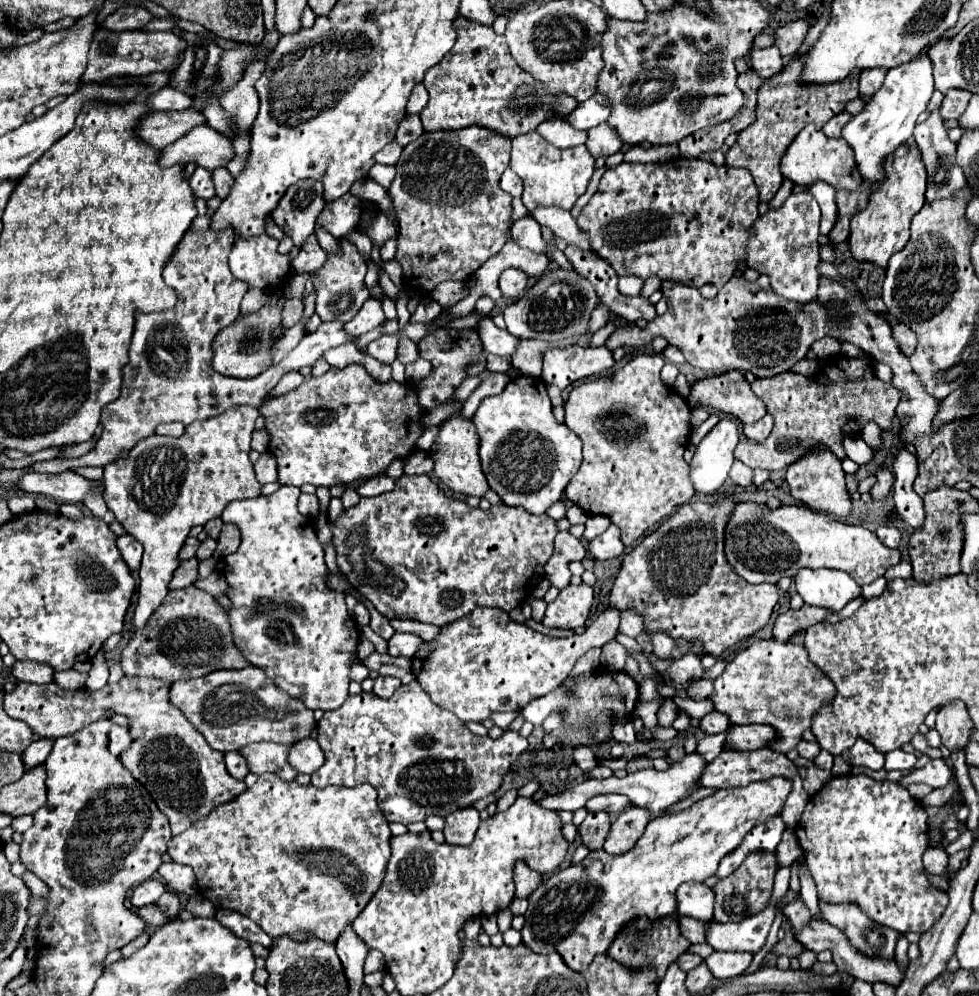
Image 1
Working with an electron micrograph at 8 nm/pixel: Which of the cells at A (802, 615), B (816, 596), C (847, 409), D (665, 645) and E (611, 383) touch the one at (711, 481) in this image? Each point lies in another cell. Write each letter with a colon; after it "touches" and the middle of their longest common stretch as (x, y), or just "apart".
A: apart
B: apart
C: touches (733, 451)
D: apart
E: touches (689, 479)

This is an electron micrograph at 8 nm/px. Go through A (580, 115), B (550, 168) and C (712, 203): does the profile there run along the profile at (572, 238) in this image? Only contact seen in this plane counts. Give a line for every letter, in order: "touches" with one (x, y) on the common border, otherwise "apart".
A: apart
B: touches (551, 206)
C: touches (585, 232)

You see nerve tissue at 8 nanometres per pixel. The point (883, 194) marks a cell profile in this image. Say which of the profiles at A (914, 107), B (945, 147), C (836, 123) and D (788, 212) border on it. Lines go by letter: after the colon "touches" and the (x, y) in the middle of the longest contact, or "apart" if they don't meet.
A: touches (884, 161)
B: touches (925, 169)
C: apart
D: apart

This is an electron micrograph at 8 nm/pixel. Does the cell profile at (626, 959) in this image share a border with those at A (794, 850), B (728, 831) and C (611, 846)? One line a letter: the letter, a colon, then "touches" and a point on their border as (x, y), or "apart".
A: apart
B: touches (631, 920)
C: apart

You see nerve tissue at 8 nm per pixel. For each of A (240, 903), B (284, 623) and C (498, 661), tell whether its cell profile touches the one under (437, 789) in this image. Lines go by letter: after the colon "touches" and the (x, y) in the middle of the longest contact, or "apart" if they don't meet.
A: touches (353, 786)
B: touches (338, 707)
C: touches (436, 703)

